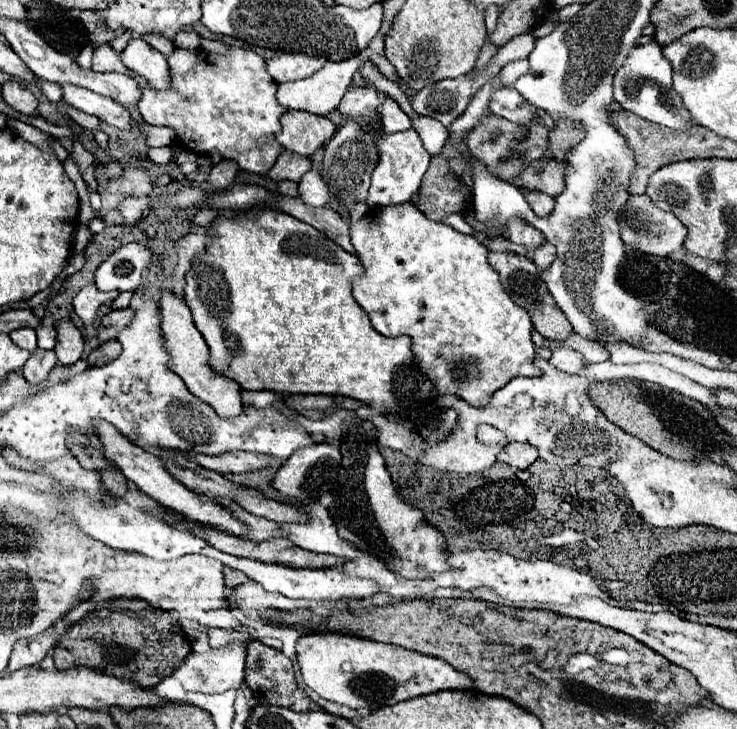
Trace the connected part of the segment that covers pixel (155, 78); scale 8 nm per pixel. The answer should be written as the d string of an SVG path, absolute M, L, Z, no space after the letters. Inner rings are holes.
M132 38L122 52L122 62L146 78L152 88L168 88L170 86L170 72L166 64L166 56L152 48L142 38Z

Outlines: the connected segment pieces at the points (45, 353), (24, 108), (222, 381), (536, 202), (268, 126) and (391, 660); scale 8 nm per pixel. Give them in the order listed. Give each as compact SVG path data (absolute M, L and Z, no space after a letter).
M36 348L32 352L32 356L26 360L26 364L22 366L22 374L30 384L40 384L40 382L44 382L48 378L54 364L56 364L54 350Z
M16 78L2 84L2 94L4 94L4 100L18 112L30 114L30 116L36 114L36 106L38 106L36 96L28 86L22 86L22 82L18 82Z
M164 290L160 296L160 314L162 314L160 332L162 332L164 348L168 350L168 356L170 356L168 364L172 366L172 370L186 382L186 386L190 388L190 392L194 396L198 396L200 400L210 404L220 416L240 414L244 410L244 404L240 398L240 386L236 382L230 382L226 376L210 370L208 346L192 322L192 312L190 312L186 300L182 296L176 296L176 294Z
M530 190L530 192L524 194L524 198L526 198L526 202L530 204L530 208L532 208L538 216L548 216L548 214L552 212L552 208L554 208L554 198L548 196L548 194Z
M230 46L226 54L206 54L204 50L198 50L194 68L182 76L174 76L170 90L142 90L138 110L148 124L168 126L176 132L178 142L194 146L180 150L188 150L200 156L218 152L222 158L238 162L238 166L246 172L266 174L270 166L274 166L274 160L278 160L278 154L284 152L284 148L276 140L276 134L280 134L280 118L286 108L276 100L276 92L278 82L274 82L274 78L266 74L266 60L254 50L238 46Z
M338 632L304 634L298 638L296 654L304 682L322 698L348 708L382 708L440 690L476 690L468 674L454 670L448 662L440 662L442 658L416 654L402 646L368 638Z

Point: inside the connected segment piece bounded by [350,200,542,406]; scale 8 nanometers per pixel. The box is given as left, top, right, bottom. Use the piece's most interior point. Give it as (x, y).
(421, 278)

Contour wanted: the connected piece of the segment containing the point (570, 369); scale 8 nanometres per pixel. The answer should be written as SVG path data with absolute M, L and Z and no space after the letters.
M556 348L552 350L552 358L550 358L550 364L568 372L568 374L578 374L582 368L584 368L584 360L582 360L582 354L578 354L576 350L572 348Z

